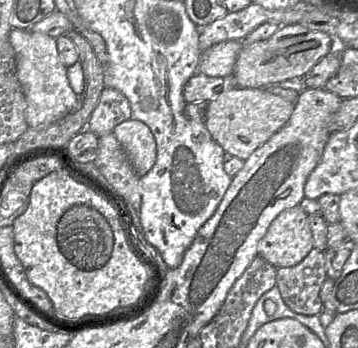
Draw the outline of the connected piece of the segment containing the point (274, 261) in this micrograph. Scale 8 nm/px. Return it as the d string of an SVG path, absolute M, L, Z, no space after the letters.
M298 205L282 211L258 244L261 256L275 268L300 263L314 248L308 215Z

